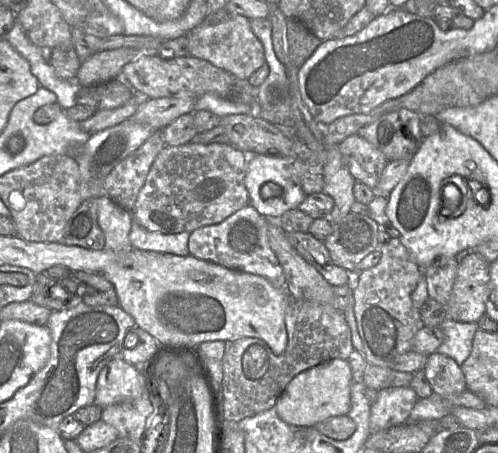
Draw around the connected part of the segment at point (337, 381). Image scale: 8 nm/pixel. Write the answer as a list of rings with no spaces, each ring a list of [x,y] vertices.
[[[332,359],[296,375],[280,395],[276,410],[279,417],[294,426],[315,426],[332,417],[347,415],[351,407],[352,373],[348,360]]]

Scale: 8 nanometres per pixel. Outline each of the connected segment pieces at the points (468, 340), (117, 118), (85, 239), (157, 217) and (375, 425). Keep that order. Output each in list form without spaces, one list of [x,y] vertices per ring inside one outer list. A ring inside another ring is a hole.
[[[446,318],[439,326],[444,334],[437,352],[452,358],[460,366],[470,355],[477,323],[458,322]]]
[[[134,91],[130,100],[123,106],[110,110],[97,111],[89,119],[80,121],[79,127],[90,135],[113,127],[129,119],[147,100],[146,96]]]
[[[98,198],[83,201],[69,219],[60,243],[88,250],[105,248],[105,237],[98,224]]]
[[[191,141],[178,146],[165,145],[150,168],[131,211],[132,217],[146,230],[166,234],[191,233],[200,227],[218,224],[249,204],[245,186],[247,162],[248,155],[229,143],[200,144]]]
[[[390,387],[378,391],[371,407],[370,433],[405,424],[417,399],[411,387]]]

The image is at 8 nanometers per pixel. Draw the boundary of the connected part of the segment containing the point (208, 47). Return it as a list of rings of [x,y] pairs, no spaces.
[[[231,15],[215,24],[201,23],[187,35],[190,56],[206,60],[240,79],[248,80],[257,69],[266,63],[263,46],[251,29],[250,19],[245,16]]]

